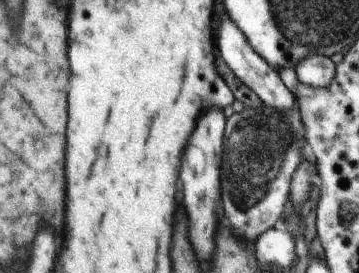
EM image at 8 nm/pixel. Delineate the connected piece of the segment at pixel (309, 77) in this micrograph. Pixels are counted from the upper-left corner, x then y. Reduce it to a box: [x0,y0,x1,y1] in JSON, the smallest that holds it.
[295,54,336,87]

